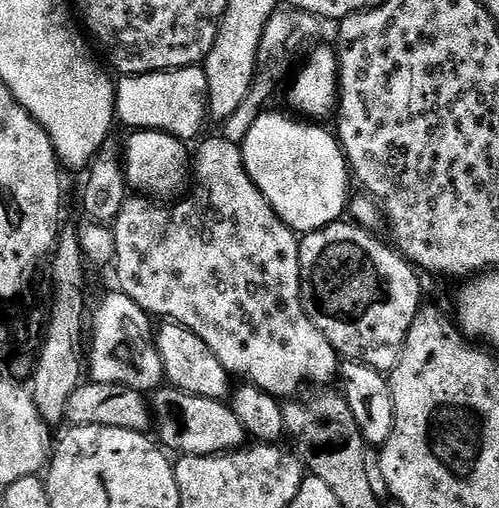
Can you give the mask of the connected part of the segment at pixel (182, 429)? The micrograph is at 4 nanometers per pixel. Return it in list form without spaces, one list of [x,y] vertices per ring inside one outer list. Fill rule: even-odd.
[[[172,387],[162,388],[157,395],[155,411],[159,416],[160,425],[161,419],[163,421],[159,441],[166,450],[178,449],[178,454],[181,455],[208,457],[240,450],[246,444],[247,432],[225,401],[183,393]]]

